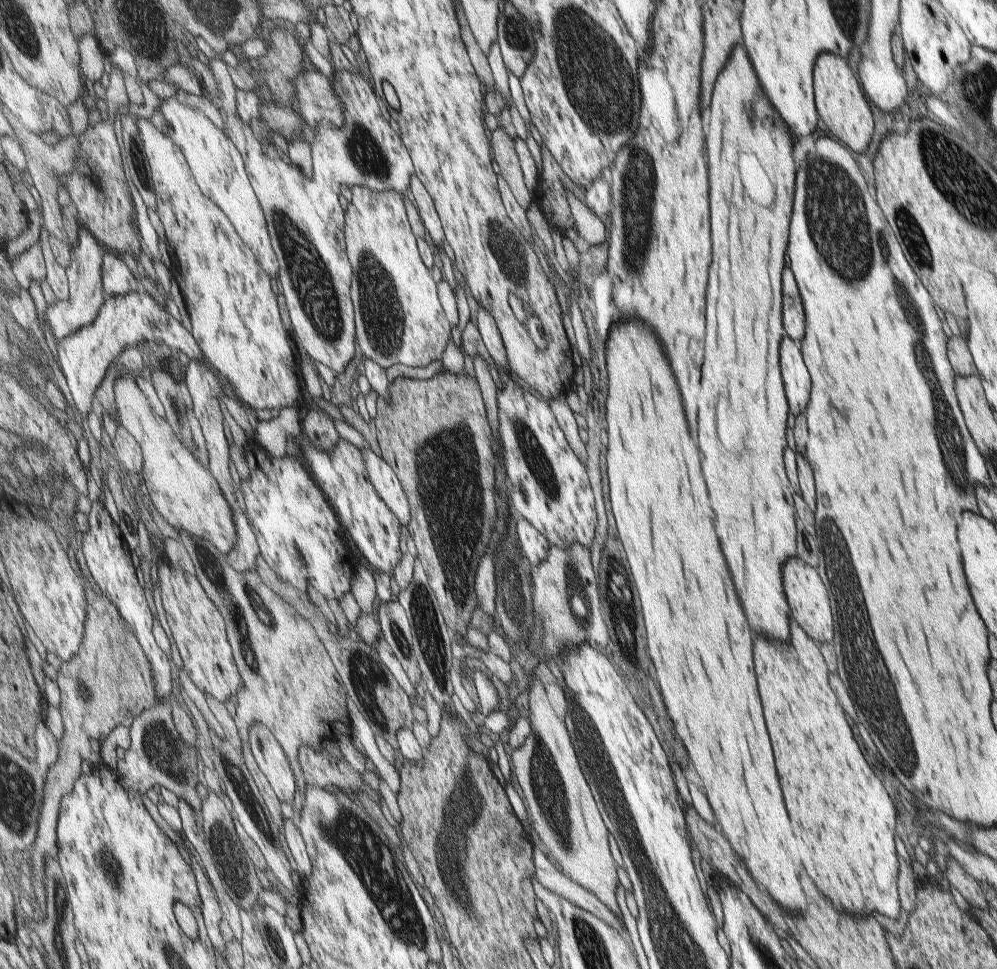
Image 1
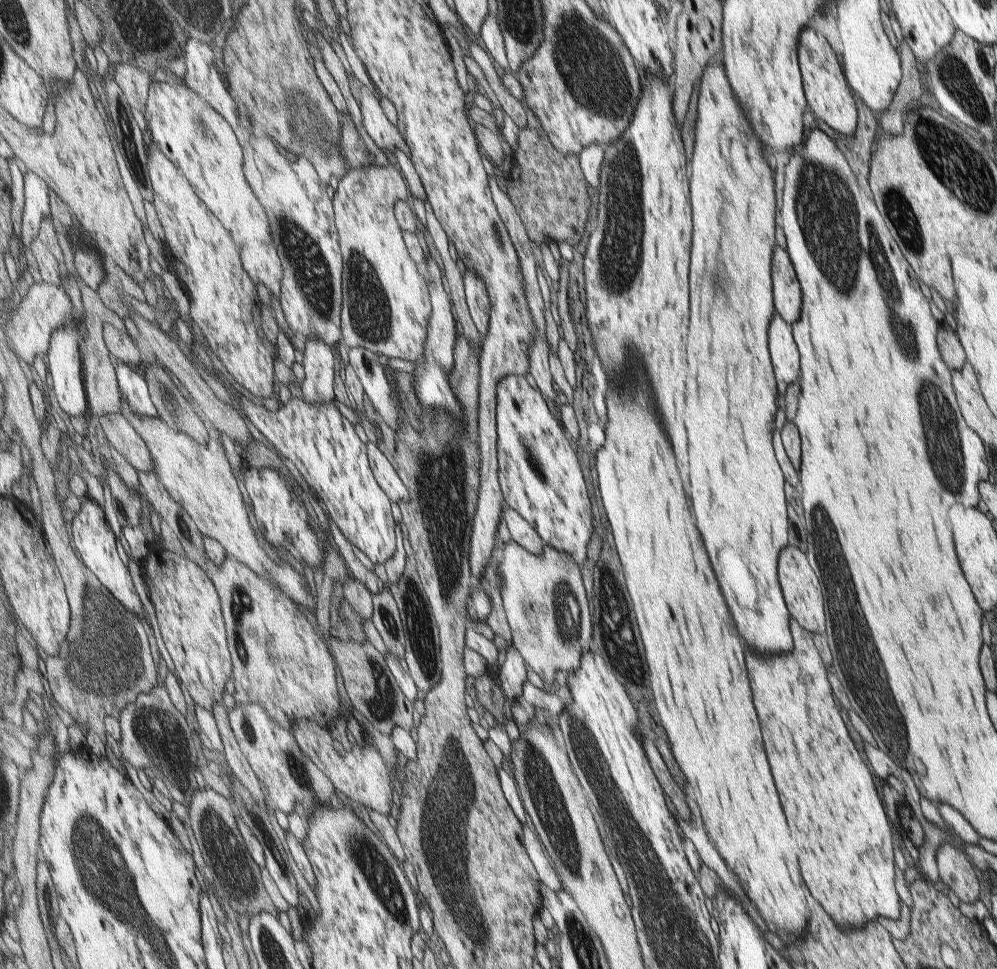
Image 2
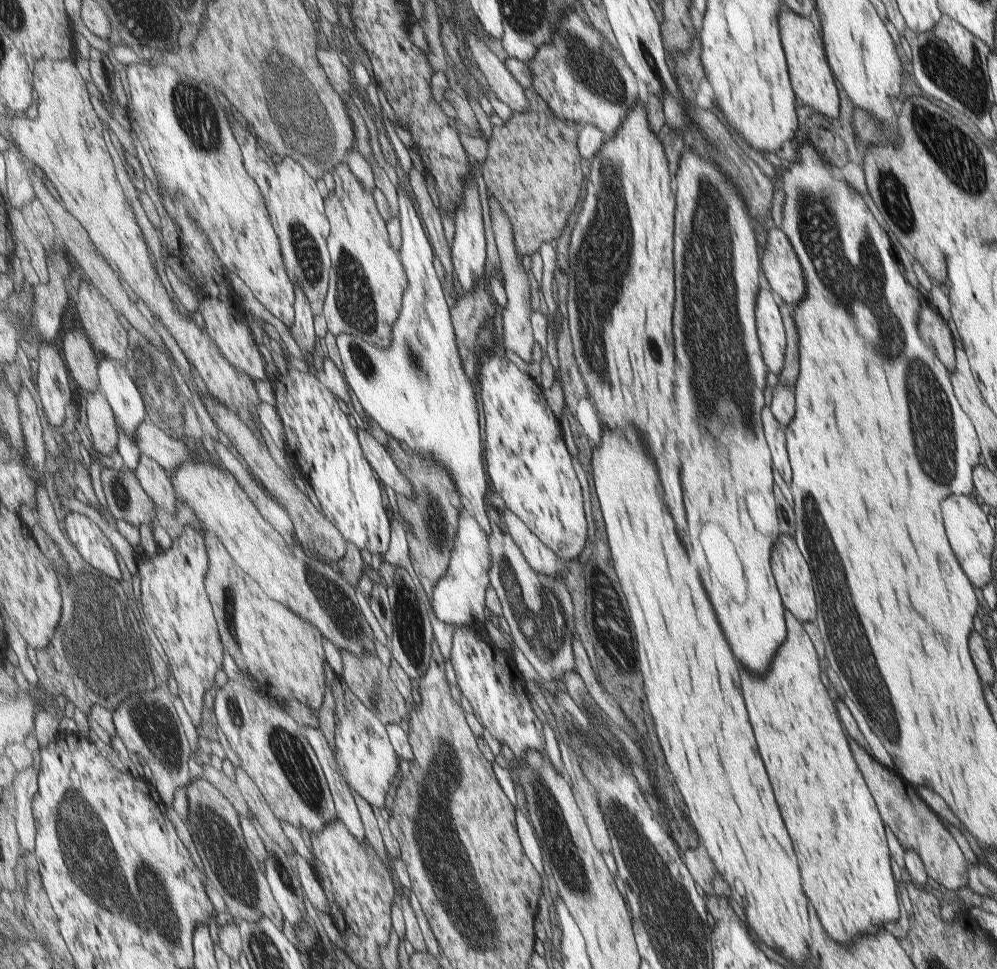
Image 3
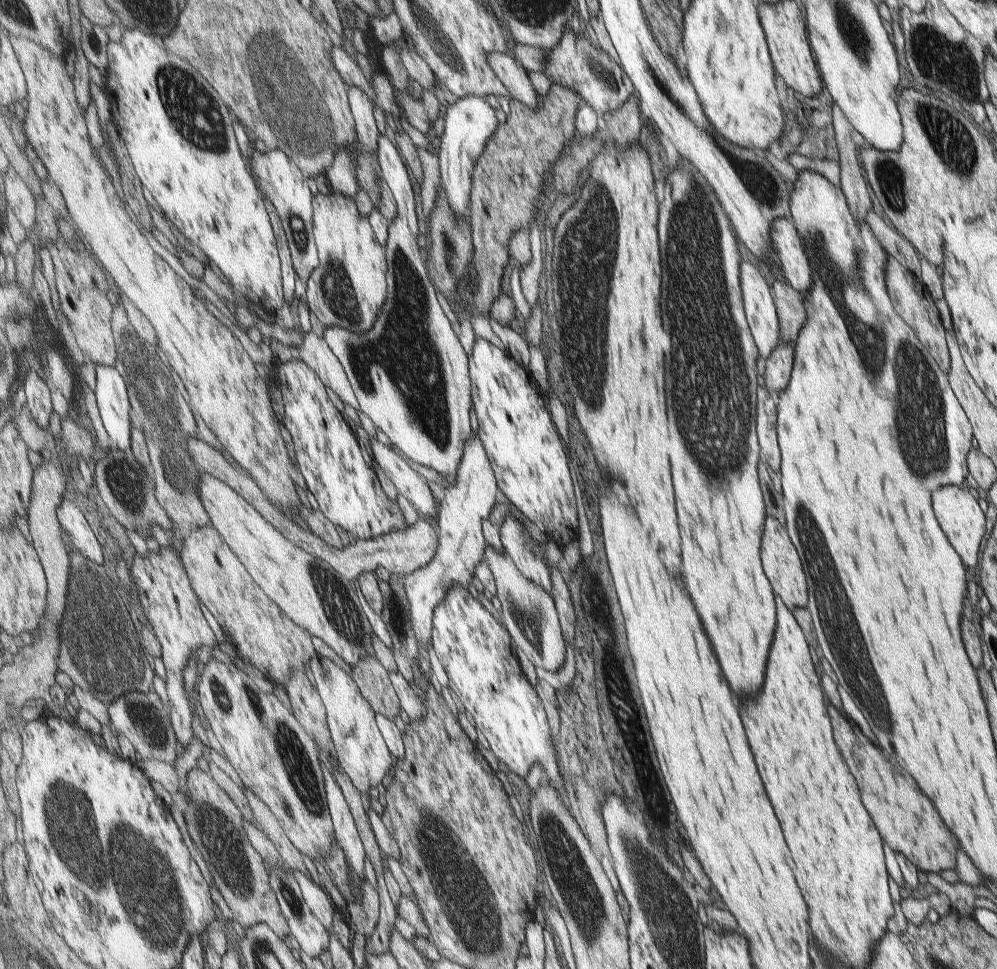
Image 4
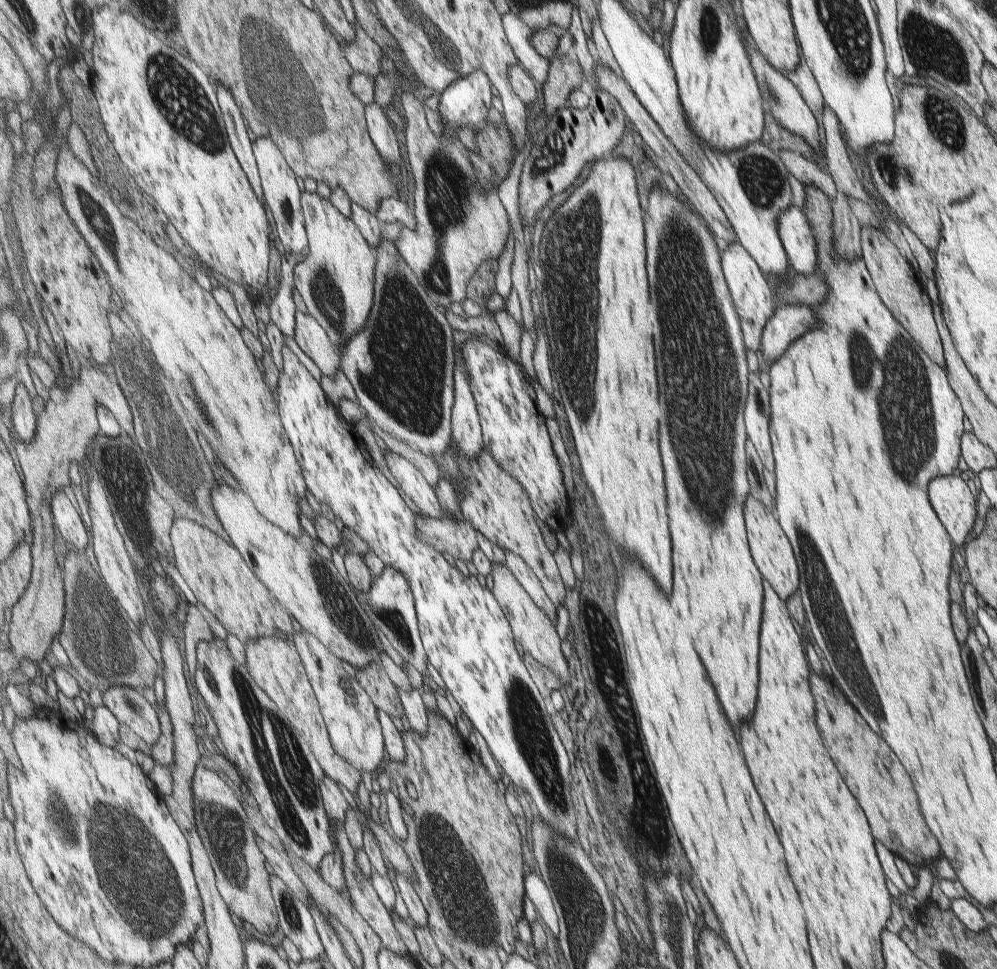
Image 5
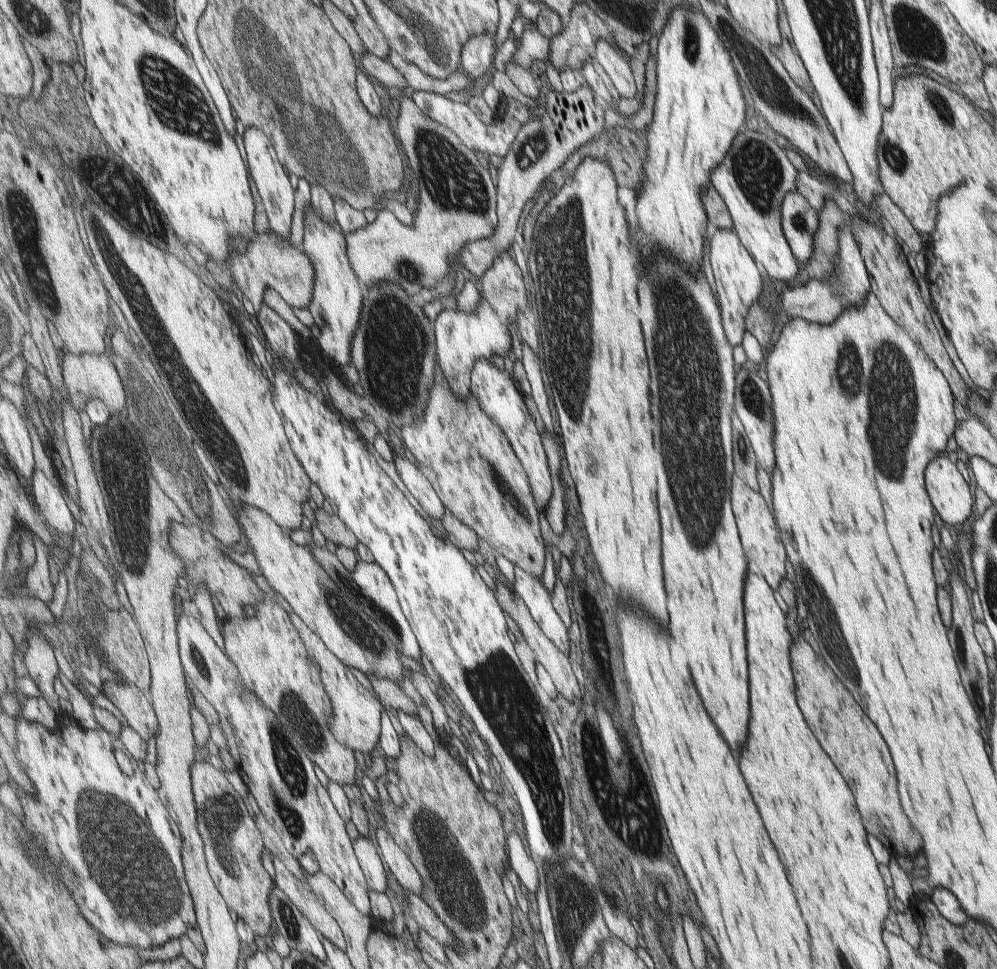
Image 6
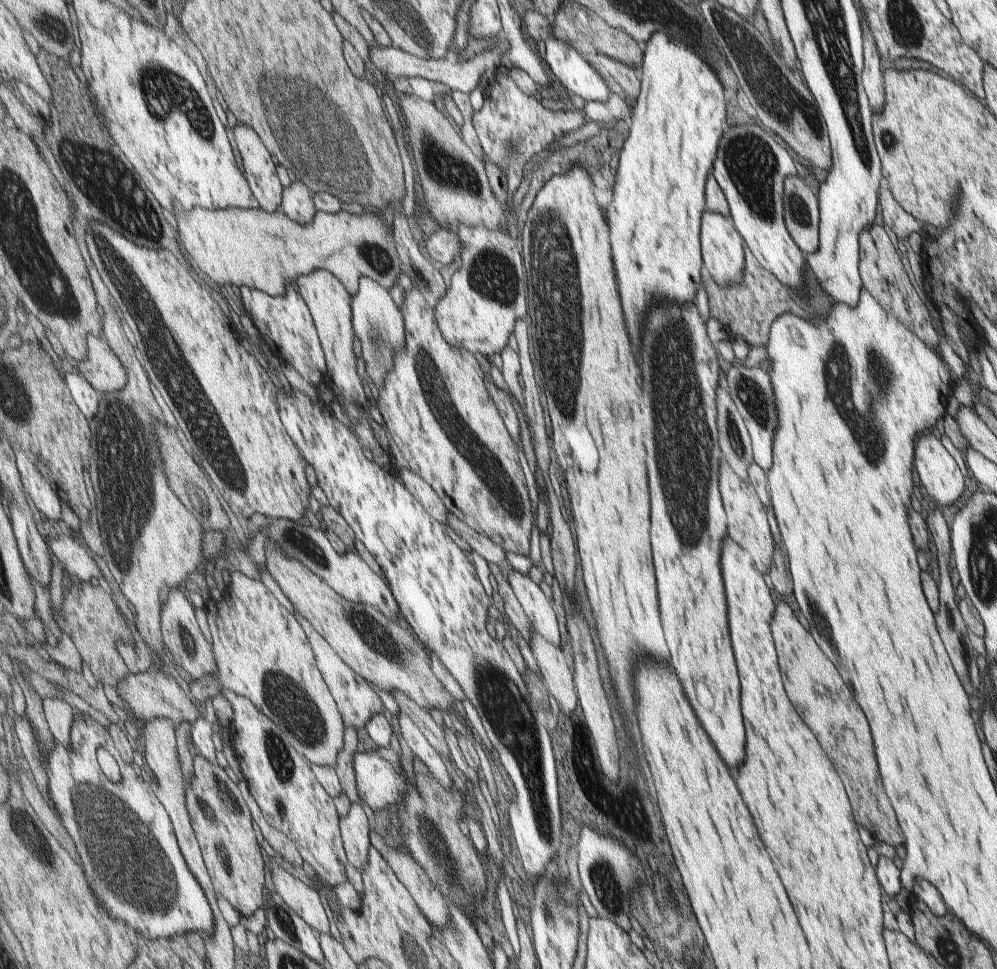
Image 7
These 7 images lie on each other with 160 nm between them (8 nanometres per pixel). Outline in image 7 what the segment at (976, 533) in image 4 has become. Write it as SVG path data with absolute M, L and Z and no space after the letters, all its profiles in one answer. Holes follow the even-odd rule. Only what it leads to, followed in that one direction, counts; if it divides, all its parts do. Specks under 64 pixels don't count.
M929 431L915 438L913 474L938 507L951 506L963 494L961 470Z

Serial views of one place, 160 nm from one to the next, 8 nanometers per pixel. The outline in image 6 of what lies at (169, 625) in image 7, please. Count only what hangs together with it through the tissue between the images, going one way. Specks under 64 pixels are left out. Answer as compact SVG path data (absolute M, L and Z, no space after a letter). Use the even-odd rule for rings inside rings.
M186 613L179 616L178 635L183 670L216 711L218 727L226 740L226 750L237 766L236 771L255 796L264 818L297 861L304 854L314 852L324 873L337 883L364 915L373 918L369 884L355 856L347 824L335 808L328 788L319 782L311 758L293 746L283 722L273 709L241 684L233 661L194 616Z

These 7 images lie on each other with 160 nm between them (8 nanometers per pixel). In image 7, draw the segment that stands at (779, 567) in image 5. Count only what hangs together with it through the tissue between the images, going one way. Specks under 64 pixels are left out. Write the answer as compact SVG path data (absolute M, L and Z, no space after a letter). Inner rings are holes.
M719 458L718 491L721 492L721 500L725 507L728 538L733 539L743 550L747 550L747 553L751 554L754 566L757 566L763 574L767 574L769 564L771 564L771 554L773 554L773 540L765 509L749 482L738 478L723 458Z

